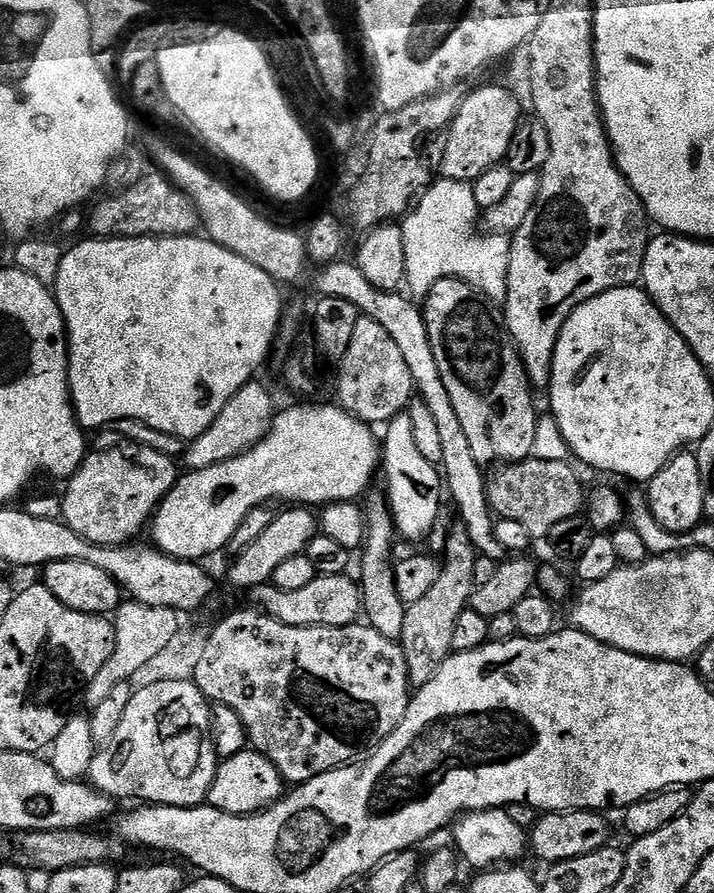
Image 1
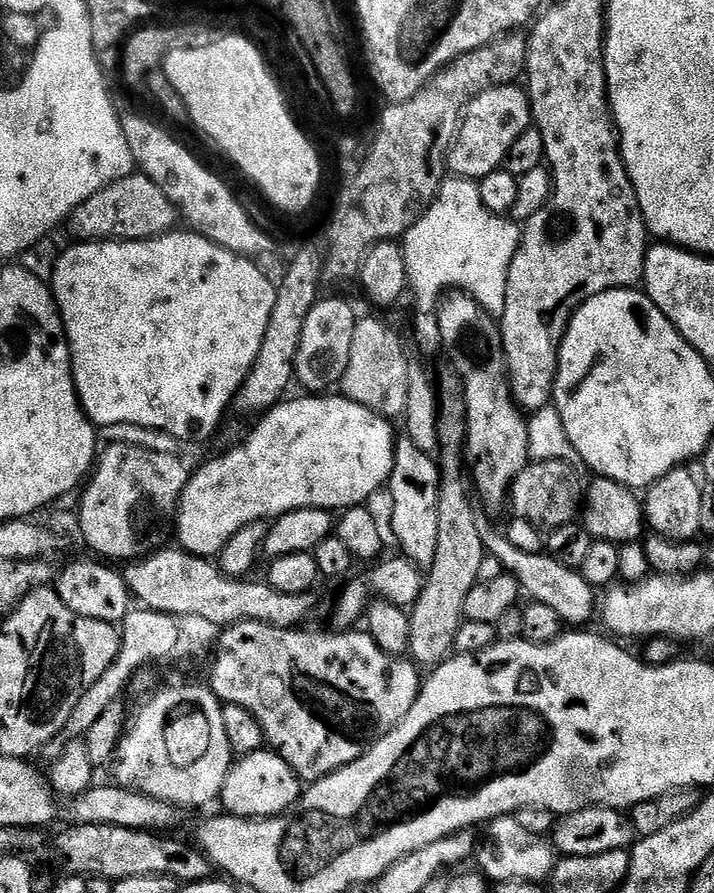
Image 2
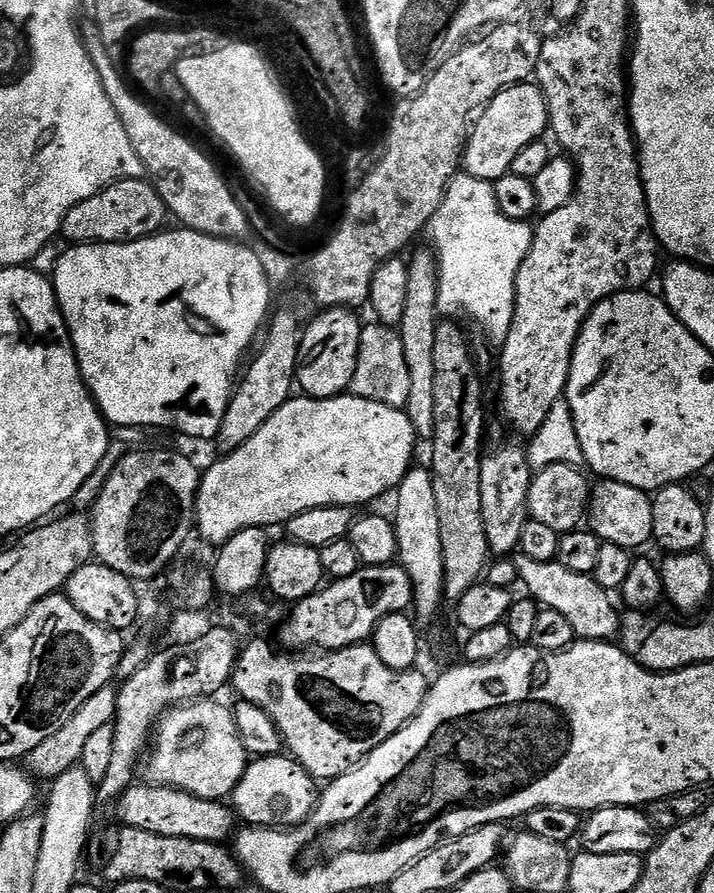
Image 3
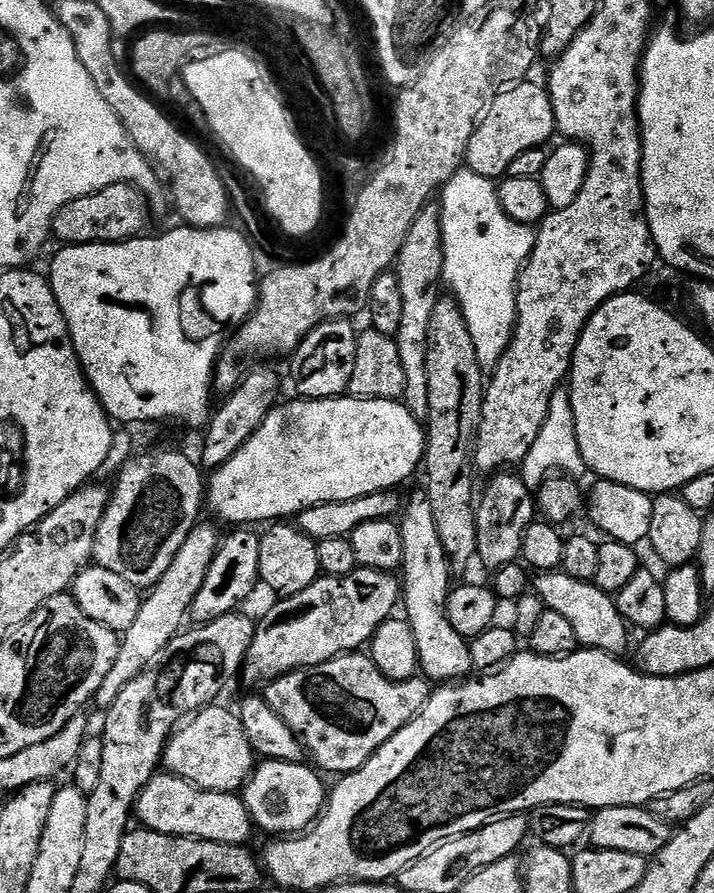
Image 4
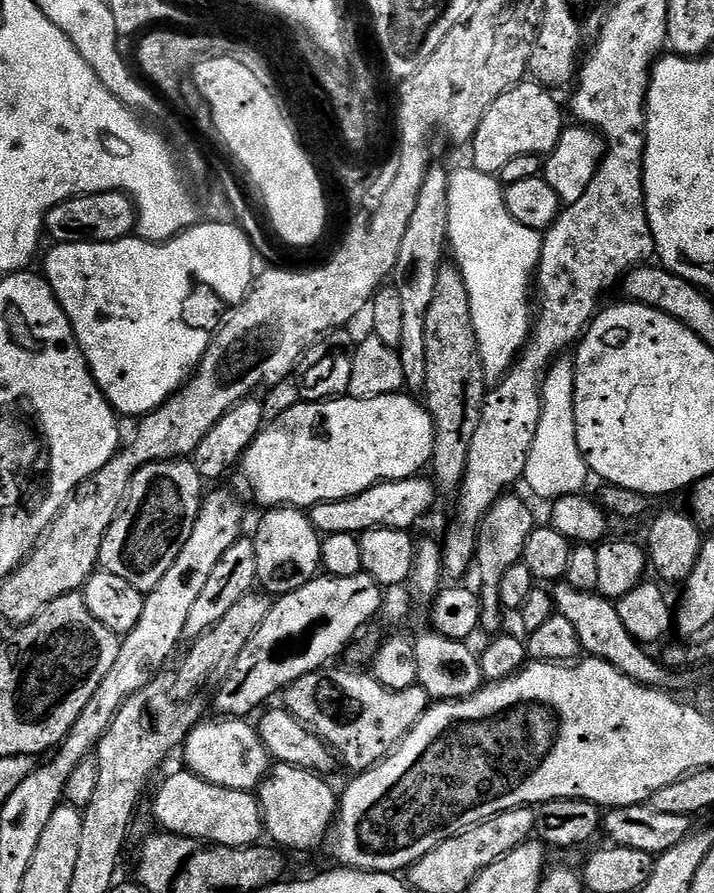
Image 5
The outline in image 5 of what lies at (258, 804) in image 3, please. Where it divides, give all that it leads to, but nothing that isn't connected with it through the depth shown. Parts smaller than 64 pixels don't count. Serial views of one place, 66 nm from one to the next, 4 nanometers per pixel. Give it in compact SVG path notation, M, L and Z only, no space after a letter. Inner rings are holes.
M277 763L264 777L263 784L258 789L260 813L264 816L264 831L270 837L271 843L281 849L297 848L300 852L308 852L316 848L324 839L329 839L330 829L338 815L338 792L327 784L323 775L308 772L305 768L295 768L289 764Z

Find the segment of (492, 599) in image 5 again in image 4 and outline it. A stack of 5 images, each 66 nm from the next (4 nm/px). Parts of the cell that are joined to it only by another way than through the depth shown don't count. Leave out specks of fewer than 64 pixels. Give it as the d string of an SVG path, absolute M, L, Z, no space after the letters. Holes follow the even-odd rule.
M501 471L493 480L496 481L485 492L483 489L479 493L476 504L476 556L489 570L521 559L522 538L538 516L533 489L527 488L515 471Z

